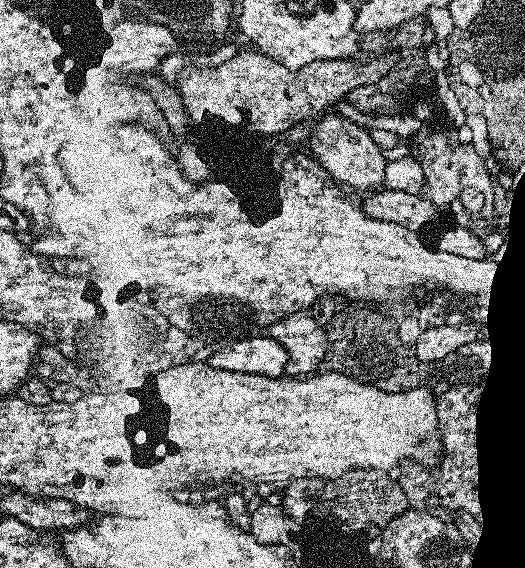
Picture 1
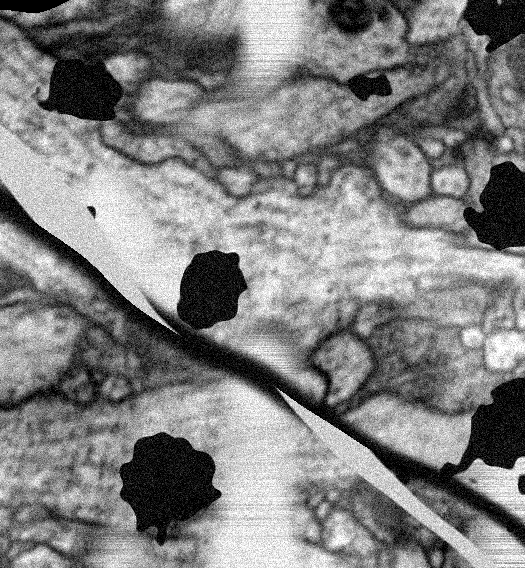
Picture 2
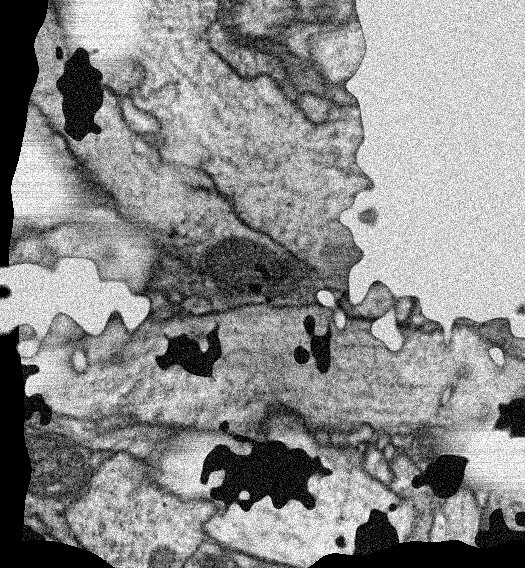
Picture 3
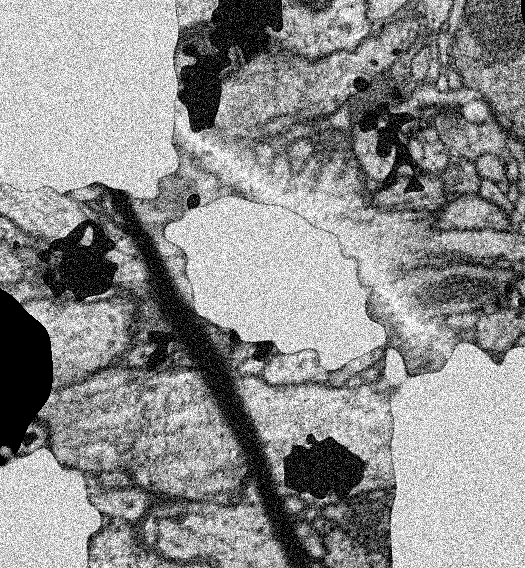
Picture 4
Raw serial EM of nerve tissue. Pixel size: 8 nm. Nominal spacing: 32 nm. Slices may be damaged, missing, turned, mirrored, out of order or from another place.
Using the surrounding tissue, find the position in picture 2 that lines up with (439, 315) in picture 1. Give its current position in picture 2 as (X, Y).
(506, 319)

